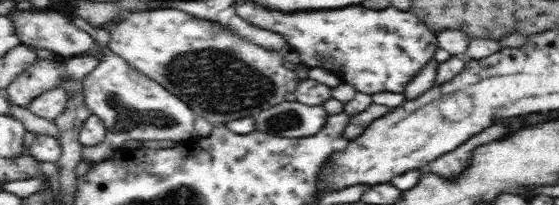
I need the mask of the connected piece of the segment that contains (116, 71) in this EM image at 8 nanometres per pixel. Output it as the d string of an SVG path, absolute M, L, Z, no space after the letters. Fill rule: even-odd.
M73 16L72 20L78 28L90 35L98 46L98 51L103 55L99 64L81 81L83 102L91 114L97 115L103 121L107 133L102 143L94 147L84 147L82 159L88 159L93 163L110 159L118 152L124 151L126 141L132 139L154 139L154 141L170 139L178 143L193 139L192 131L196 115L184 105L184 101L180 101L162 85L156 84L156 81L117 56L107 46L107 30L93 27L86 19L79 16Z

